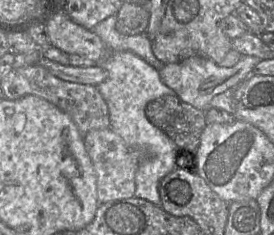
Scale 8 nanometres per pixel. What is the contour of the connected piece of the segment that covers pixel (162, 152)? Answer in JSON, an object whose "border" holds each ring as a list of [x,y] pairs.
{"border":[[[109,51],[100,65],[107,71],[107,78],[96,87],[104,99],[109,114],[109,128],[124,142],[135,148],[145,148],[147,157],[141,161],[135,174],[135,197],[160,205],[159,183],[177,168],[177,152],[185,153],[162,130],[154,126],[145,115],[146,105],[155,98],[174,94],[161,80],[157,69],[131,51]]]}

